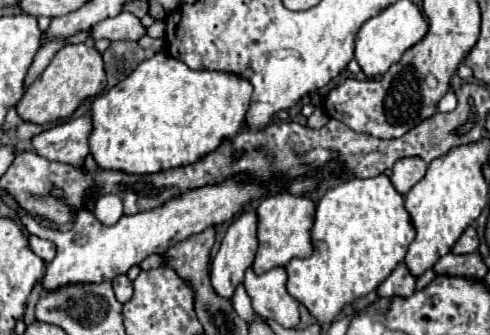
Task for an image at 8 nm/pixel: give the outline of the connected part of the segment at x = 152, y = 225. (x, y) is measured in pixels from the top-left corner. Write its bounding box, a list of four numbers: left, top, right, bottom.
[18,181,268,293]

